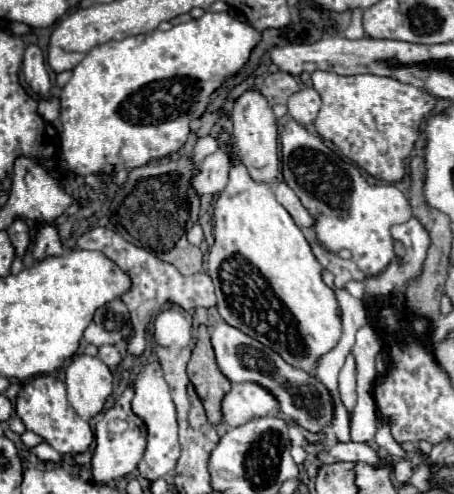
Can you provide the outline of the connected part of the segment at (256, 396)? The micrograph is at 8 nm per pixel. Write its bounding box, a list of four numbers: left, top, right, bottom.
[222,383,278,427]

